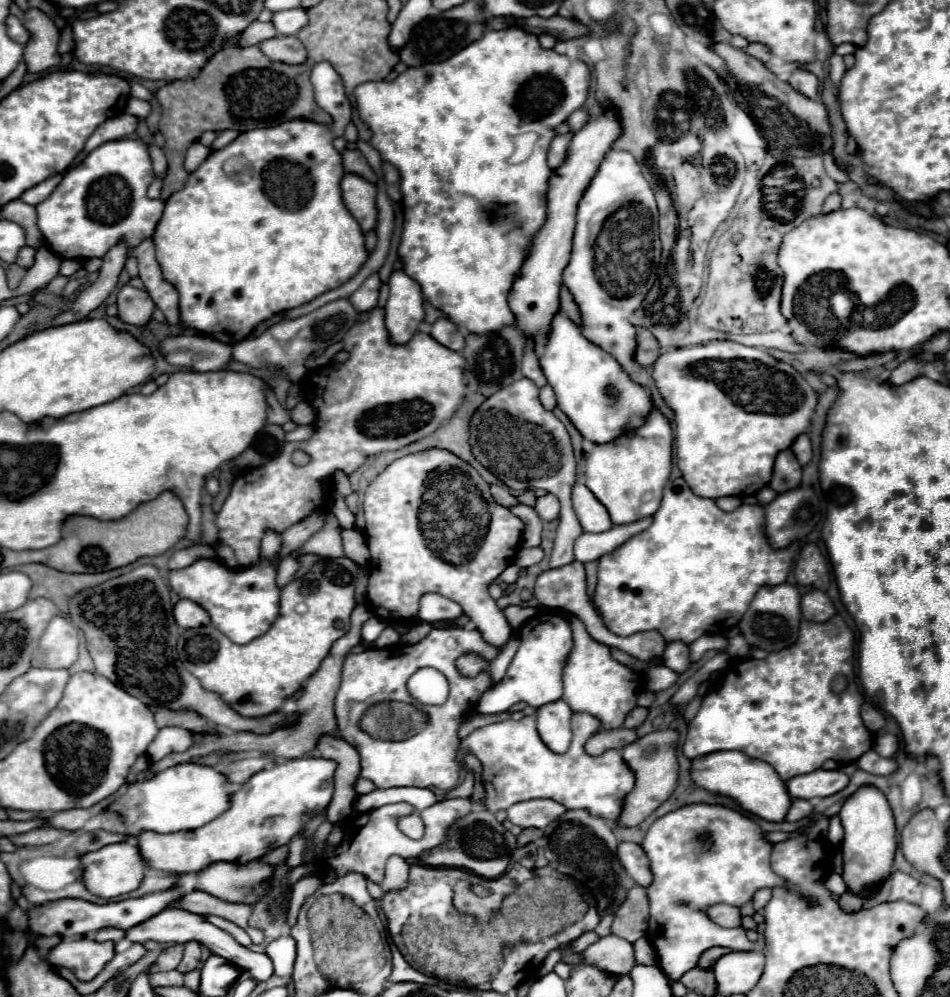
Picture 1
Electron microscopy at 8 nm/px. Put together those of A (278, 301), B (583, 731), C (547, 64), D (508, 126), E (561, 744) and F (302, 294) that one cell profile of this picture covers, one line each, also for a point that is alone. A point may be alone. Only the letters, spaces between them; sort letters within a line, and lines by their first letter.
A F
B
C D
E

